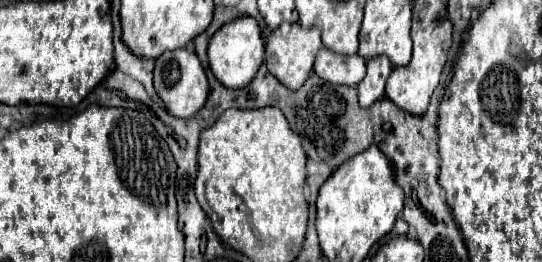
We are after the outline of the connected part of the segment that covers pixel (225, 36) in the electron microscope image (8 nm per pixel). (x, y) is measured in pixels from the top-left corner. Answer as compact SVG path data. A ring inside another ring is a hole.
M236 17L222 25L212 37L208 45L208 59L210 69L216 75L216 79L230 89L240 89L252 81L252 77L258 73L262 61L264 61L264 39L260 25L254 17Z

